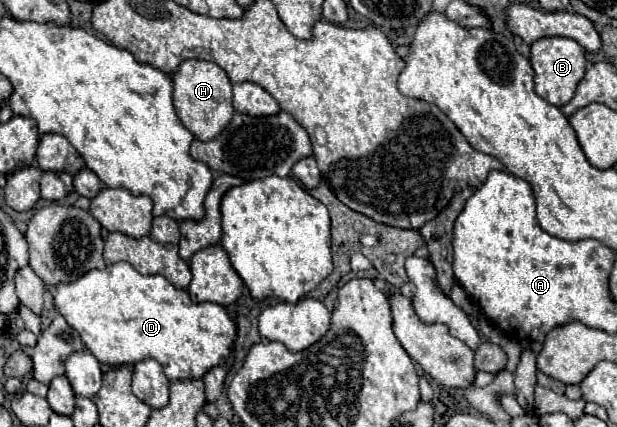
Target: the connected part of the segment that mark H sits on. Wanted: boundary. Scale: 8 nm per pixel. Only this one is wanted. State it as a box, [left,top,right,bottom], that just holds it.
[174,59,234,141]

